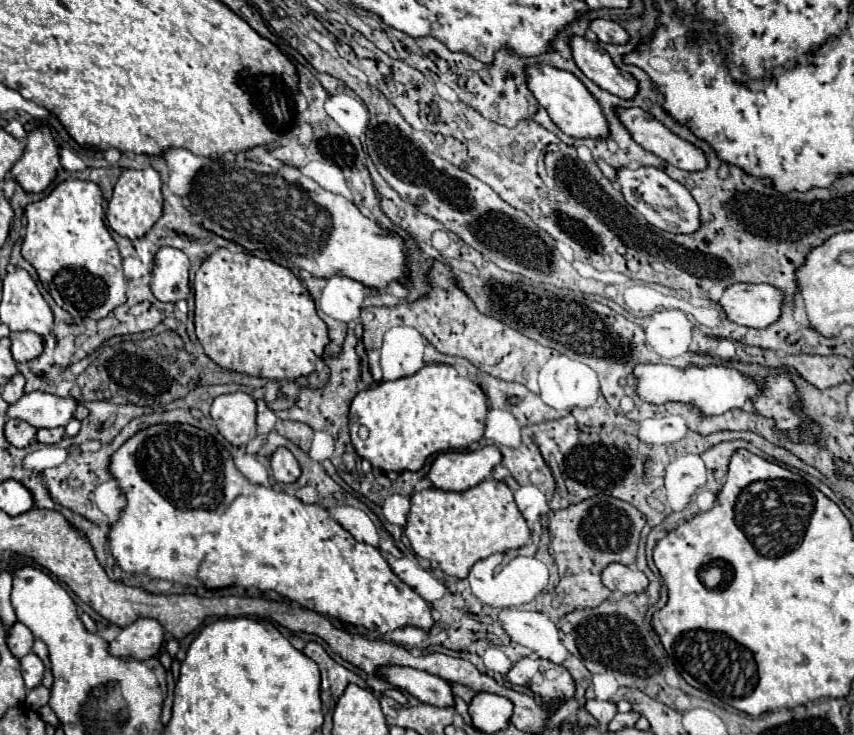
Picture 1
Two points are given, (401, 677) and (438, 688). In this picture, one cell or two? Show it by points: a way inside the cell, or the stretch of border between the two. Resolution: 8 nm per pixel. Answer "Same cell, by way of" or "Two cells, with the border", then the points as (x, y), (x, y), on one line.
Same cell, by way of (419, 680)

